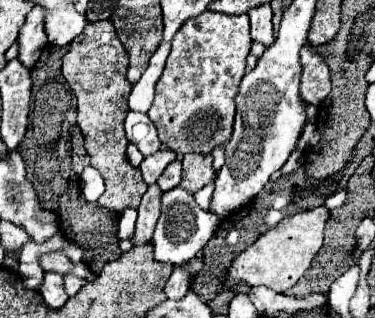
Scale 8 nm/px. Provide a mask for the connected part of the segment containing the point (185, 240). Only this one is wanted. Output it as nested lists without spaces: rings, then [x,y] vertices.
[[[175,186],[173,190],[163,192],[161,196],[161,218],[155,226],[155,234],[151,238],[153,244],[153,258],[163,264],[181,266],[187,260],[195,258],[197,252],[215,236],[217,228],[221,224],[221,218],[213,212],[205,212],[197,206],[193,194],[189,194],[185,188]]]

